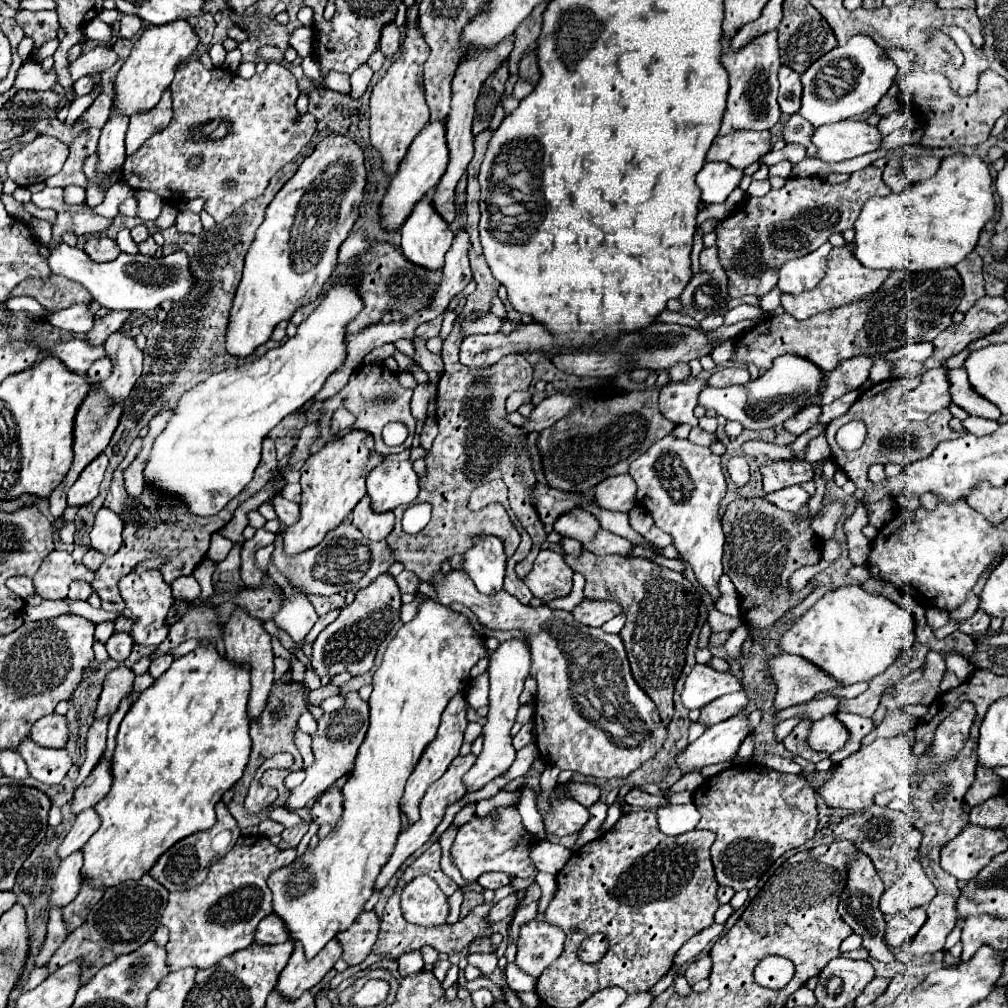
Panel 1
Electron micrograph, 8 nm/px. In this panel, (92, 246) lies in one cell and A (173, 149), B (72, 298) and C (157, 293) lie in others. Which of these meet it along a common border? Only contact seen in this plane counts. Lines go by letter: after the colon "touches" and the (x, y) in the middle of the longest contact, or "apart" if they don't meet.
A: apart
B: apart
C: touches (99, 261)

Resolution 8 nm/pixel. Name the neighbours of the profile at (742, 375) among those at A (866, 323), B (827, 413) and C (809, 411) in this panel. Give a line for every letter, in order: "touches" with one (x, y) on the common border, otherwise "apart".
A: touches (737, 363)
B: apart
C: apart

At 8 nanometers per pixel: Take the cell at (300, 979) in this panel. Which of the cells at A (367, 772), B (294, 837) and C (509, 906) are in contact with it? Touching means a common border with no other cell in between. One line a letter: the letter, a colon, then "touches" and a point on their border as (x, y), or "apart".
A: touches (316, 954)
B: apart
C: apart

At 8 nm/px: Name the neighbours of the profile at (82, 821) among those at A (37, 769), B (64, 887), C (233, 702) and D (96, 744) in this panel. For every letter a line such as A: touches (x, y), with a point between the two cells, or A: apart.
A: apart
B: touches (71, 853)
C: touches (95, 829)
D: apart

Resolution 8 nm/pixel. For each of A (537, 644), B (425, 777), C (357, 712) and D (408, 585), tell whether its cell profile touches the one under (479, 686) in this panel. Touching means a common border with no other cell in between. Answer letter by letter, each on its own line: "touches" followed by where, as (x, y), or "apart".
A: apart
B: touches (466, 696)
C: apart
D: apart

